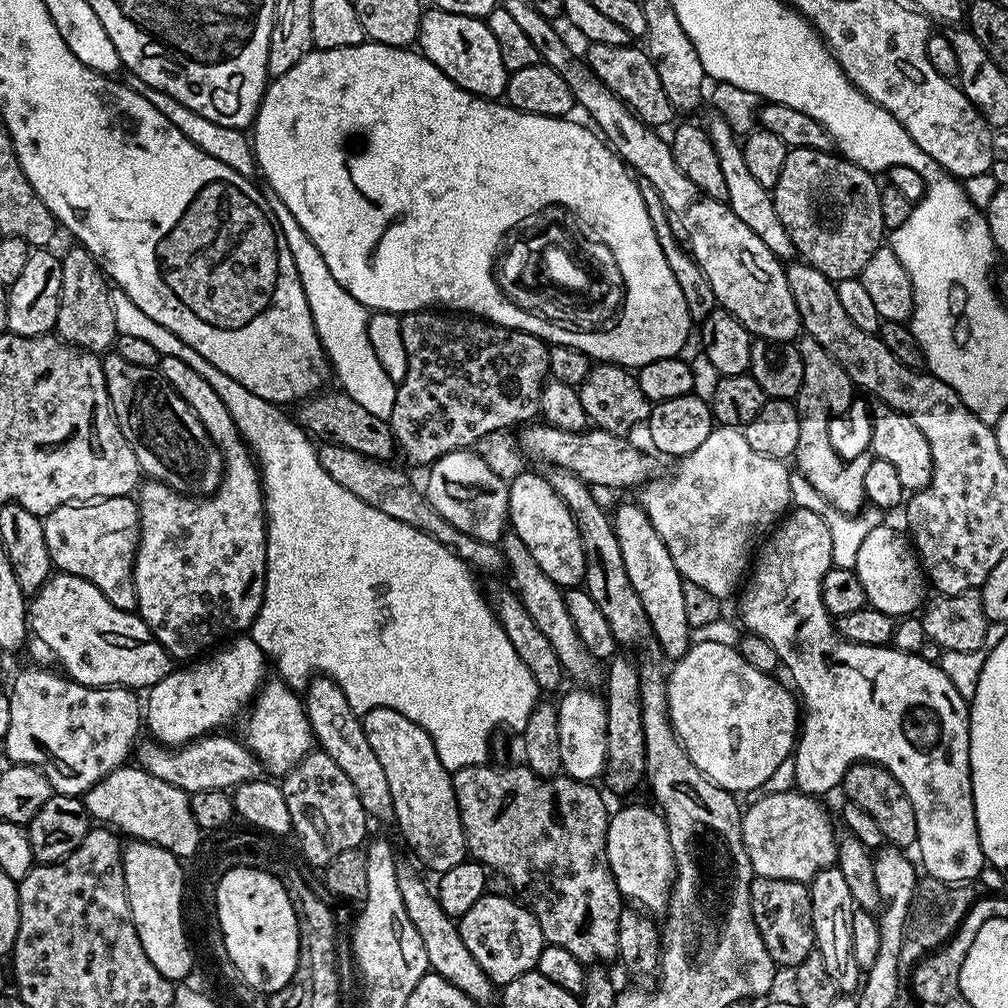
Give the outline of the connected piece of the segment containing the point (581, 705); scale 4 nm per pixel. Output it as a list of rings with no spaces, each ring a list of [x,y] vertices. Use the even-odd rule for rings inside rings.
[[[583,686],[571,689],[558,700],[558,754],[563,775],[574,780],[595,781],[604,771],[606,762],[605,697]]]

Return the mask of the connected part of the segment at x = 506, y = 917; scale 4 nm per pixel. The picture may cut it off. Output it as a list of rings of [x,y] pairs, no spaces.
[[[486,894],[458,918],[462,942],[466,942],[470,954],[478,961],[478,966],[486,970],[496,986],[514,982],[514,978],[533,971],[546,943],[531,910],[511,895],[508,896]]]

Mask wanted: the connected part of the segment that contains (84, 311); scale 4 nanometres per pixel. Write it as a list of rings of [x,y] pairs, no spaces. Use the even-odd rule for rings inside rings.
[[[72,246],[63,256],[68,264],[62,270],[62,290],[55,335],[63,343],[93,354],[104,354],[115,345],[118,335],[109,281],[98,261],[85,248]],[[105,280],[105,281],[104,281]]]

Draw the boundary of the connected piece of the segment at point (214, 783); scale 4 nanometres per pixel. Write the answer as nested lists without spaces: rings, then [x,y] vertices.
[[[209,734],[176,747],[144,738],[145,740],[141,739],[135,749],[134,760],[139,767],[154,774],[154,778],[162,778],[162,782],[170,782],[170,786],[178,786],[189,794],[231,790],[239,784],[249,784],[251,780],[259,780],[265,775],[264,765],[249,750],[247,744],[237,737],[236,741],[232,736],[220,735],[224,734]]]

